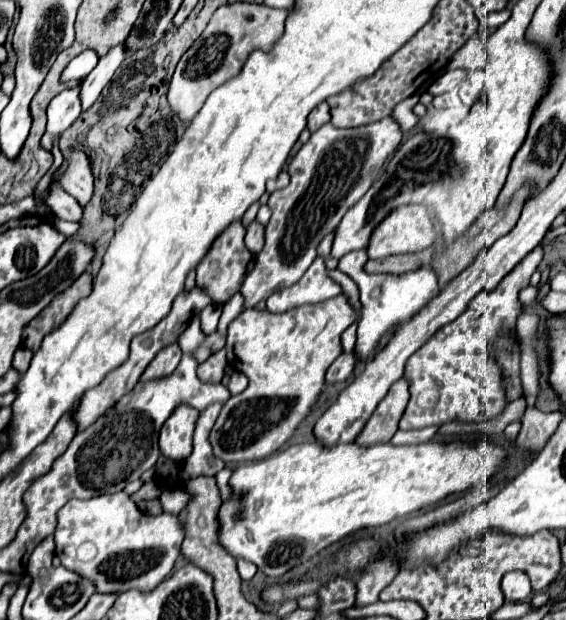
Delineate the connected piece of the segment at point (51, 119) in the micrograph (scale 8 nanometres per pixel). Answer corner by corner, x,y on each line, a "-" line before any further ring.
78,88
64,90
52,102
48,104
48,128
42,136
42,148
52,150
54,142
60,140
62,132
74,124
74,120
80,116
80,100
78,100

